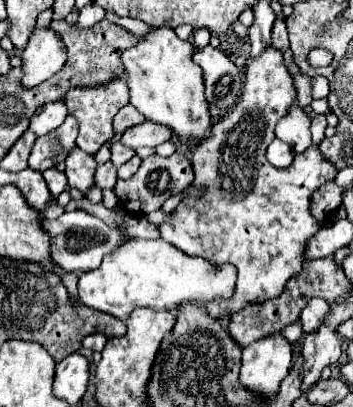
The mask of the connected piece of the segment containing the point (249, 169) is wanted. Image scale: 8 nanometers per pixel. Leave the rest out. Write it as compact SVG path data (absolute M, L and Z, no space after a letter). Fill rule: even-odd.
M270 45L260 57L248 57L240 101L212 125L210 137L202 139L192 153L196 175L192 185L204 189L204 195L184 197L158 227L160 237L182 253L204 257L216 267L232 263L238 269L232 299L206 303L206 311L214 319L220 319L226 311L240 311L248 303L278 297L286 281L300 273L306 243L320 229L310 213L310 199L322 183L336 177L334 165L324 161L318 145L295 155L288 169L272 167L264 155L268 143L272 143L276 119L294 101L294 81L276 47Z

